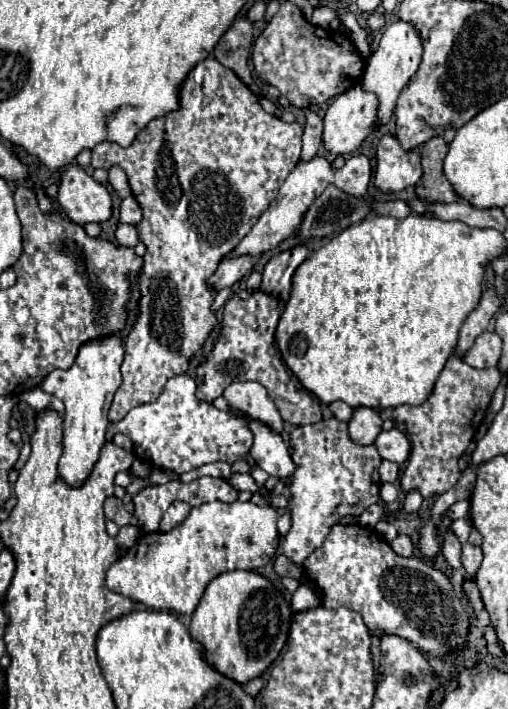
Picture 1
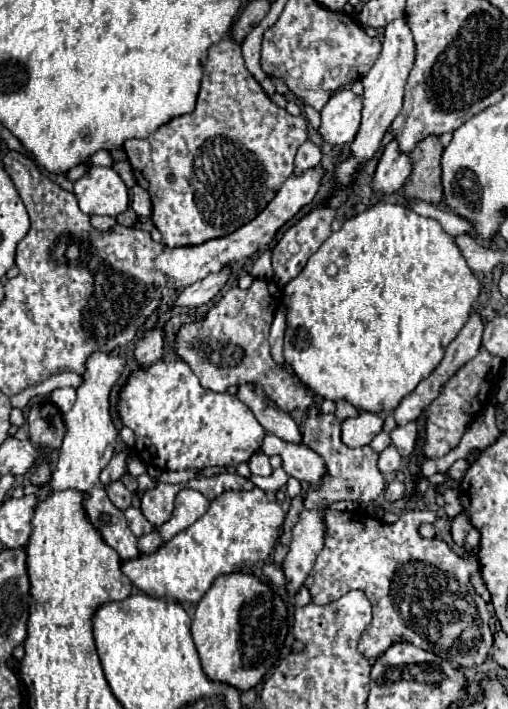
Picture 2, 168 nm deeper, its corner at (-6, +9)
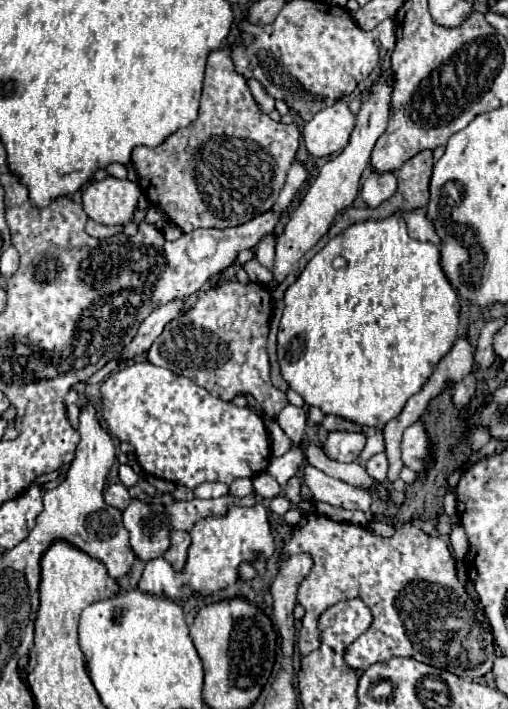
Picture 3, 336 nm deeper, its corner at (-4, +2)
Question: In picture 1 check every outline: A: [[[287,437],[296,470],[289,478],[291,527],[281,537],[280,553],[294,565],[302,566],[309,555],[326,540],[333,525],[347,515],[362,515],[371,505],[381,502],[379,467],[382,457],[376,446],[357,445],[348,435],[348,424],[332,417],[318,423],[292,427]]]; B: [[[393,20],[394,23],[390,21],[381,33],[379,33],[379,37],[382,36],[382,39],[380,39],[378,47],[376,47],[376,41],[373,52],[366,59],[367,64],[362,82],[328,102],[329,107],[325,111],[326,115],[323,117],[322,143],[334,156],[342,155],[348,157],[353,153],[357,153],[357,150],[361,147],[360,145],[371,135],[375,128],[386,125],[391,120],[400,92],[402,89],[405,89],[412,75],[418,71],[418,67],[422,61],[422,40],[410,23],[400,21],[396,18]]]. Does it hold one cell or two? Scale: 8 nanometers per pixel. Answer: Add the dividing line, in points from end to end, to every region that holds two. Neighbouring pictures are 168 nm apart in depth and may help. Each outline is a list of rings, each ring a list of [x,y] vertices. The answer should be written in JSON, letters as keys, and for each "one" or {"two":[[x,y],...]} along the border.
{"A":"one","B":{"two":[[360,83],[364,90],[370,91],[377,99],[375,127]]}}

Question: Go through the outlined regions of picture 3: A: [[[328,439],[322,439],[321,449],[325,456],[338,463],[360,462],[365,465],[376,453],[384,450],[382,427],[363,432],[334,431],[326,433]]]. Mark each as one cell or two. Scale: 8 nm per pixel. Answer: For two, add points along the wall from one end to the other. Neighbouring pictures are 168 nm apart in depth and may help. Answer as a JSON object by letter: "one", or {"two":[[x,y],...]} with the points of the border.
{"A":{"two":[[366,433],[365,443],[357,459]]}}

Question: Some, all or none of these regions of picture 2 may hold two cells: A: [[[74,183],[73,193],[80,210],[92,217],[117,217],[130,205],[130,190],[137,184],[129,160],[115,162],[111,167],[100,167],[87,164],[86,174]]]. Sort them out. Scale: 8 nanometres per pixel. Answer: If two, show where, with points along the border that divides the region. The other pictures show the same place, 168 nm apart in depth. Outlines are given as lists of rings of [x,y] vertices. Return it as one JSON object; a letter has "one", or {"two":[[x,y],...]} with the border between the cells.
{"A":{"two":[[111,167],[120,178],[130,189]]}}

